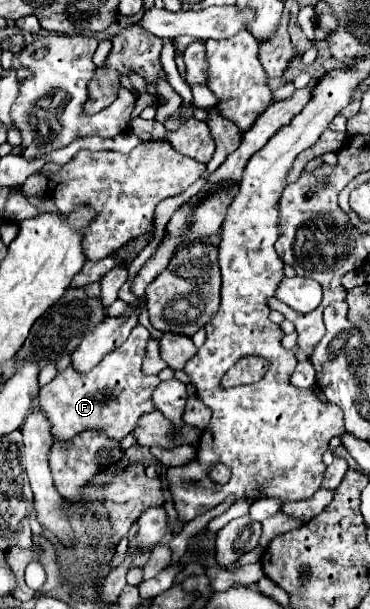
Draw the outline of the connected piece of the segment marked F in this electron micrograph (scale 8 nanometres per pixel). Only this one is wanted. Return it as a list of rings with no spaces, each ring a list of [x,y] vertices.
[[[137,324],[123,346],[105,356],[105,360],[101,360],[101,364],[97,364],[91,372],[81,376],[79,372],[73,372],[71,366],[67,366],[39,390],[39,408],[51,422],[53,440],[65,442],[89,428],[101,428],[109,436],[121,440],[137,428],[143,414],[155,410],[151,394],[161,380],[141,372],[141,362],[147,354],[147,340],[149,332]]]

